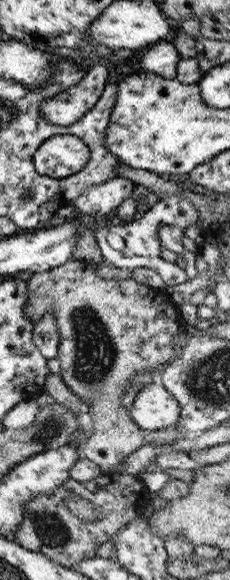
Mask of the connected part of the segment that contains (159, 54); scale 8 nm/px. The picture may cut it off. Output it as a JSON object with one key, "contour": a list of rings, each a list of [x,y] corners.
{"contour":[[[172,37],[148,44],[140,50],[140,53],[139,63],[142,64],[143,70],[164,78],[177,79],[176,66],[178,66],[181,57],[174,47]]]}

